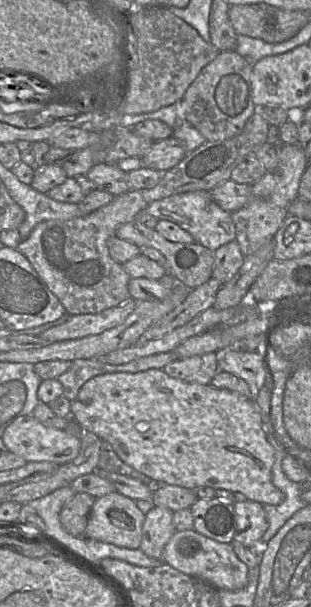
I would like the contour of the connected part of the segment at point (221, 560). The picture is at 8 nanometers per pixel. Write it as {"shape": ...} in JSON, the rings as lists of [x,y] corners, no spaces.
{"shape":[[[196,530],[176,531],[164,547],[162,560],[173,568],[203,580],[218,590],[240,590],[248,582],[248,566],[235,554],[230,543],[221,543]]]}

